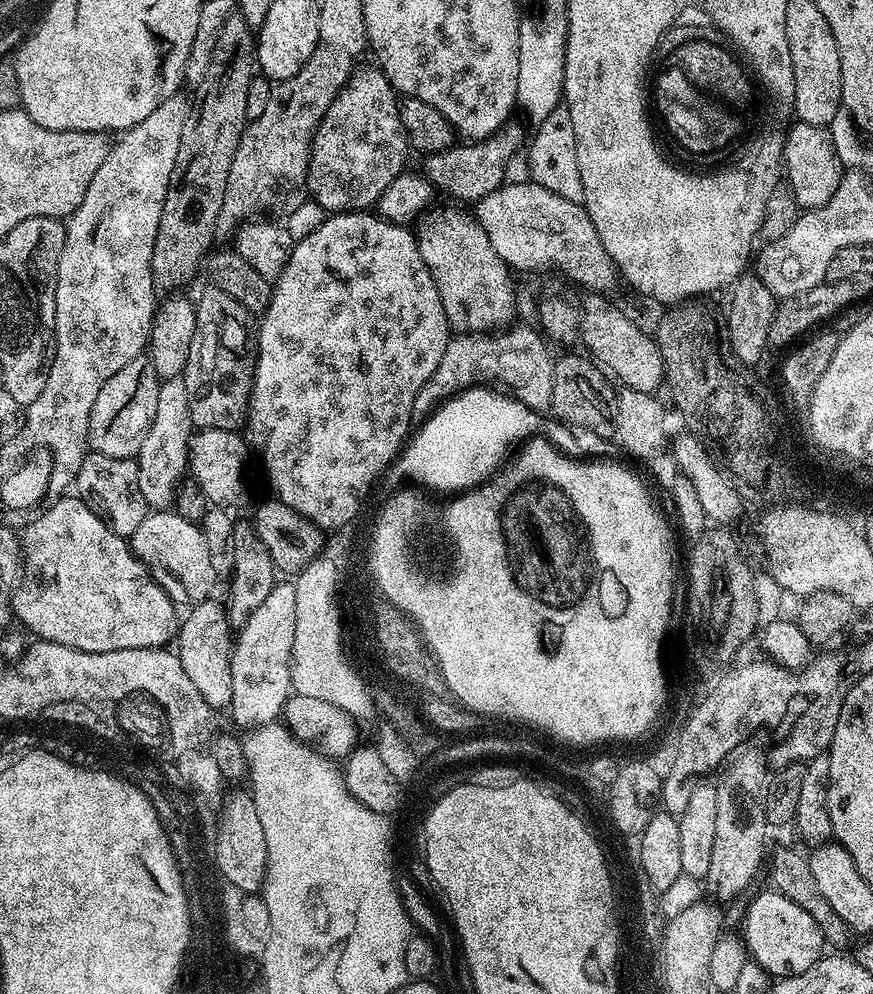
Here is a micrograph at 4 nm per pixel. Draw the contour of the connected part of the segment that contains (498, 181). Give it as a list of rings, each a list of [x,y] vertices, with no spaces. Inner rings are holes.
[[[509,122],[502,125],[493,136],[488,136],[485,140],[478,140],[469,143],[468,148],[453,146],[447,148],[445,152],[429,152],[423,157],[424,169],[422,175],[425,180],[432,183],[433,189],[445,192],[448,196],[453,196],[453,201],[469,200],[475,202],[482,199],[486,194],[498,190],[505,183],[504,167],[515,158],[521,155],[526,144],[524,138],[524,128],[517,122]]]

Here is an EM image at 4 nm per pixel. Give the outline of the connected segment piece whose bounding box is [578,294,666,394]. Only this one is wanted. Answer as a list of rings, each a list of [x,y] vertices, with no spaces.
[[[588,294],[585,297],[578,329],[579,343],[584,343],[595,363],[611,373],[617,381],[620,379],[624,388],[649,394],[659,393],[660,383],[663,385],[666,377],[664,359],[655,339],[649,333],[647,336],[618,305],[611,304],[607,295]]]

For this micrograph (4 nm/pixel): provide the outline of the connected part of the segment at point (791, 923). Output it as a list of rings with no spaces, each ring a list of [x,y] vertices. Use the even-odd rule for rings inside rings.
[[[777,890],[760,892],[748,904],[748,913],[744,916],[742,939],[750,953],[772,975],[772,978],[801,976],[817,964],[825,955],[826,943],[817,922],[806,914],[801,906],[795,905],[789,898]]]

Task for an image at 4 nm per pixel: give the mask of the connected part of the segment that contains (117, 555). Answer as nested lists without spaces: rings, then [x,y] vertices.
[[[75,494],[61,495],[59,500],[53,500],[37,515],[28,521],[22,532],[22,572],[23,576],[16,591],[12,597],[12,607],[14,615],[25,629],[29,628],[33,632],[36,640],[48,640],[50,643],[61,643],[62,646],[73,647],[74,650],[86,652],[102,652],[112,650],[127,650],[134,647],[152,647],[163,648],[173,643],[174,637],[178,631],[178,618],[176,620],[177,605],[172,603],[172,599],[168,597],[162,589],[156,584],[156,579],[148,572],[148,568],[143,562],[136,557],[132,551],[129,541],[123,536],[114,534],[114,530],[110,530],[106,526],[106,522],[102,522],[102,518],[98,518],[98,514],[94,514],[94,510],[90,510],[79,496]]]

